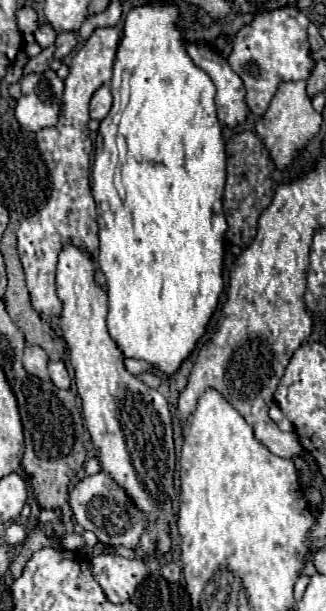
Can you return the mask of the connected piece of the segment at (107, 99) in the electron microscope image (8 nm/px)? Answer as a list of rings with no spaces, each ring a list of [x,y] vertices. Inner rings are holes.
[[[110,82],[102,84],[90,102],[90,118],[92,120],[104,120],[104,116],[110,112],[112,106],[112,94],[110,94]]]

